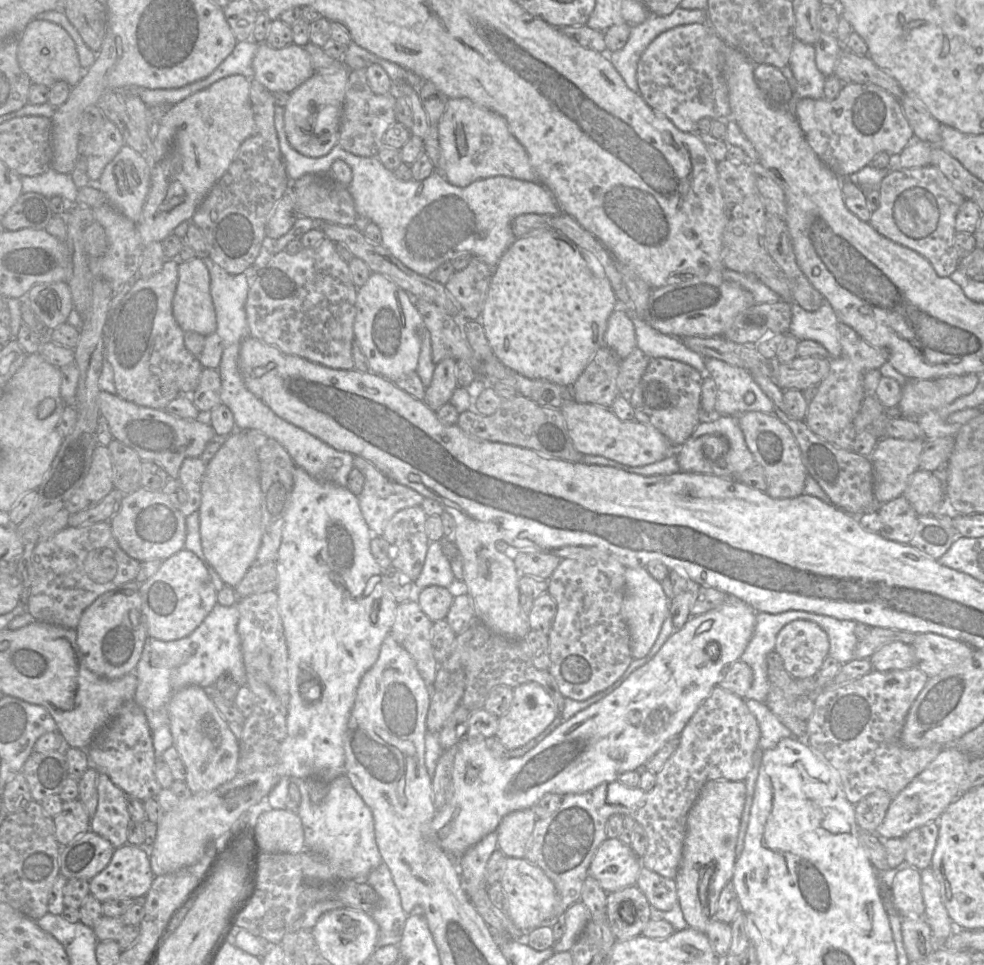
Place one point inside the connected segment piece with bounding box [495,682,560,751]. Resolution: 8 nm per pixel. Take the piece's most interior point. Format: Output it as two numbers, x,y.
532,710

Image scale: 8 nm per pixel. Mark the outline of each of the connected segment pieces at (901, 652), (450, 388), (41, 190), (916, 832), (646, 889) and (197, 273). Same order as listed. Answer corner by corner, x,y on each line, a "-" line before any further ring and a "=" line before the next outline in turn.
901,641
883,645
869,659
873,669
880,672
904,670
917,665
913,646
=
446,358
435,366
430,386
425,390
424,404
437,412
448,403
458,387
456,378
456,360
=
53,168
37,176
23,176
21,182
23,193
34,192
47,199
60,196
70,202
76,202
79,190
70,174
56,172
=
930,822
909,831
905,842
905,863
917,870
931,866
932,856
938,839
938,822
=
641,866
636,885
649,901
652,909
669,911
678,902
674,879
666,878
=
194,257
178,264
178,284
173,299
173,314
184,332
196,332
205,337
216,332
217,317
210,285
210,275
202,259

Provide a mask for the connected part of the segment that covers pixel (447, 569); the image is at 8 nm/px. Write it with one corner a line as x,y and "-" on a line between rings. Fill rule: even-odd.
442,542
429,543
424,566
414,581
416,590
422,590
429,586
449,588
454,579
450,560
442,551

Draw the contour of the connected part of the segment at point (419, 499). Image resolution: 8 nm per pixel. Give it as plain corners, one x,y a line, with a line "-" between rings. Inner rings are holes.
354,456
353,464
365,478
357,497
361,513
373,535
382,536
387,522
398,511
422,504
424,496
390,480
364,458

